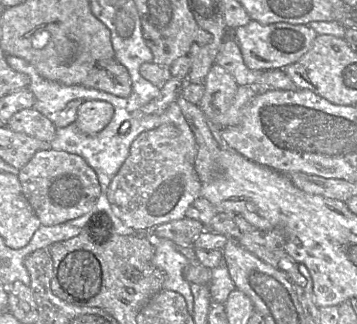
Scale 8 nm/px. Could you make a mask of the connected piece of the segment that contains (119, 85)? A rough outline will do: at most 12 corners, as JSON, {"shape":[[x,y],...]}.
{"shape":[[116,58],[99,61],[82,85],[122,98],[129,72]]}

